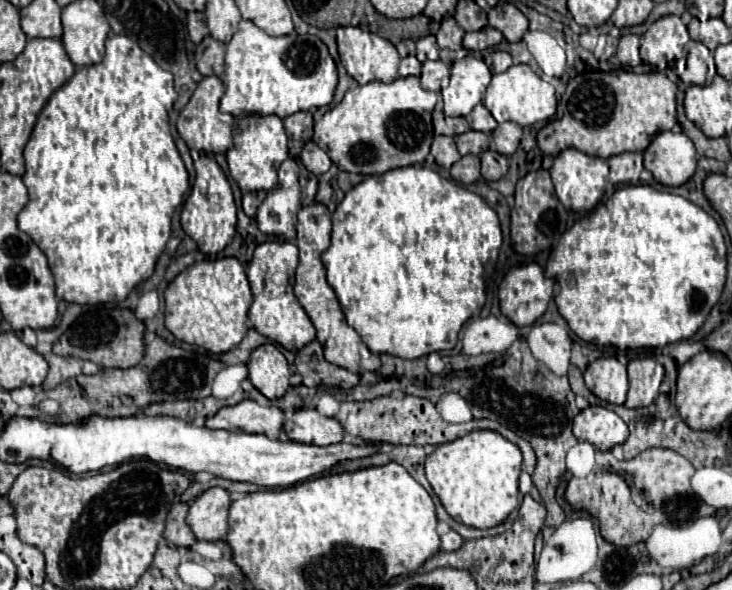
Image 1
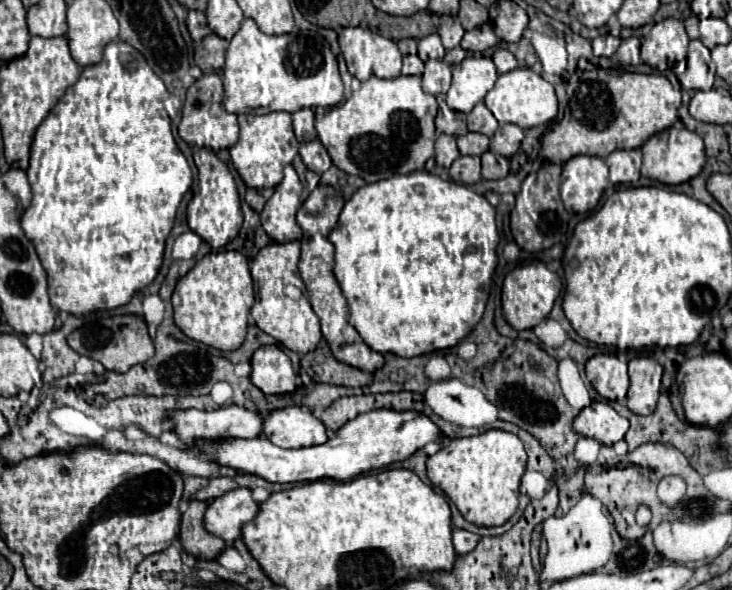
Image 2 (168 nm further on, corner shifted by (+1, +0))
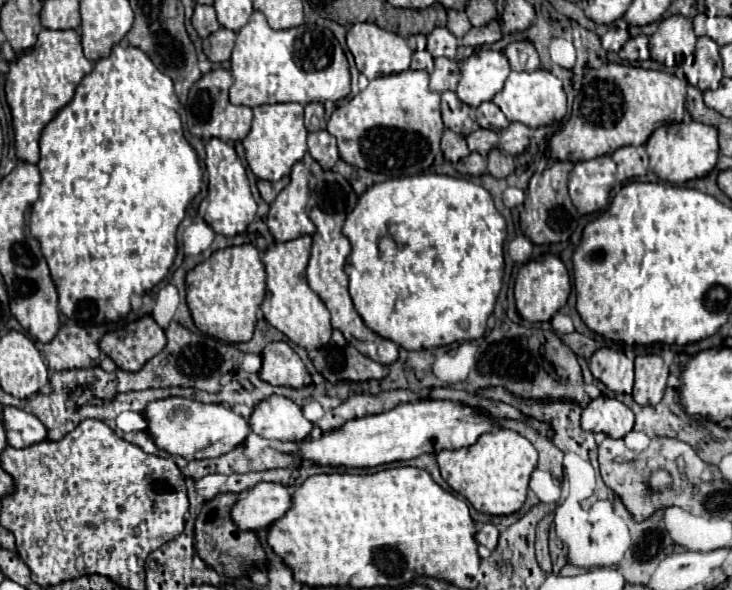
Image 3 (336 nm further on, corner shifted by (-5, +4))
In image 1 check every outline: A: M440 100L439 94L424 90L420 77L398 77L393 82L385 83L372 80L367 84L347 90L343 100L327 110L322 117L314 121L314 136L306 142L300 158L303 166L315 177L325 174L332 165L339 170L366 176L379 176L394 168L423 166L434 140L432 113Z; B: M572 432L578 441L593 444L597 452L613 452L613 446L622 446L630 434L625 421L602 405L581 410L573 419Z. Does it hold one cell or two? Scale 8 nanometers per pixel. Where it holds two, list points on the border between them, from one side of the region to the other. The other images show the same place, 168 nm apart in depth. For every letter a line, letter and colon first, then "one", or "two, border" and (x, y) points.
A: two, border (311, 141), (314, 141), (328, 155), (332, 164)
B: one

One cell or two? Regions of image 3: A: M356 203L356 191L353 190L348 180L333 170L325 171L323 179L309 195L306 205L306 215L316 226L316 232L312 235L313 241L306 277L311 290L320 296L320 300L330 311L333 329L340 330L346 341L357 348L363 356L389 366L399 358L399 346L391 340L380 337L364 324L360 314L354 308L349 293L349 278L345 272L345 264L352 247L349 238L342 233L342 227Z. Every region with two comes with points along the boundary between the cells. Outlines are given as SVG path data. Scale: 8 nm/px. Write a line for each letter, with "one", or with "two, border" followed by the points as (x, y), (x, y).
A: one

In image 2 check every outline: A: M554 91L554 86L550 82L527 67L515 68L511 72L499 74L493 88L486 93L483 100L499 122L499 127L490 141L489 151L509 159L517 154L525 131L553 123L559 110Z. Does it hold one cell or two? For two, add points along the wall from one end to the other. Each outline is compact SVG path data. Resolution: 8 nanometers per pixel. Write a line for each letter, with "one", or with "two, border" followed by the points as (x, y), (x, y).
A: two, border (499, 125), (507, 122), (515, 123), (524, 131)

